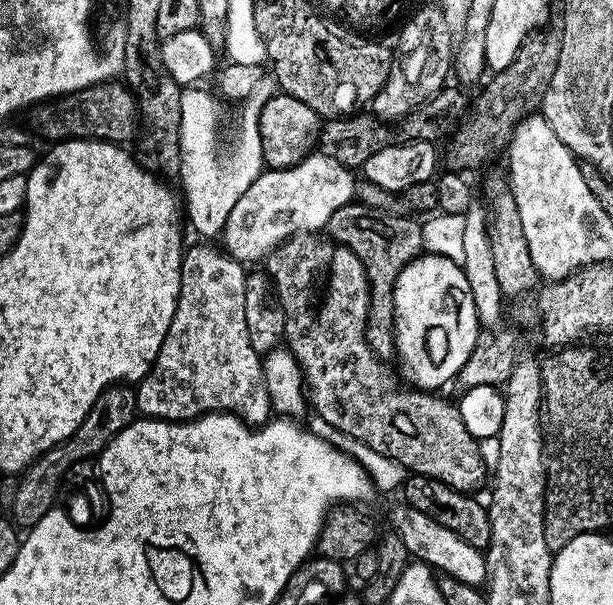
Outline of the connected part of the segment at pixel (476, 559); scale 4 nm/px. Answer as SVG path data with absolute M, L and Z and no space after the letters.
M399 503L399 506L391 513L390 523L393 529L399 533L404 540L405 547L408 548L410 556L416 562L422 563L440 574L457 579L466 585L482 586L487 580L487 558L477 547L465 543L448 527L441 527L437 519L429 519L421 511L411 508L406 503Z

